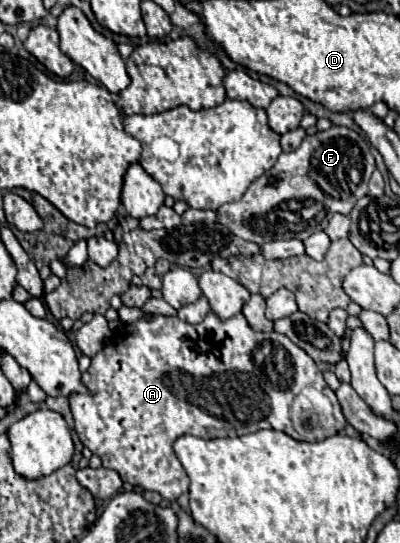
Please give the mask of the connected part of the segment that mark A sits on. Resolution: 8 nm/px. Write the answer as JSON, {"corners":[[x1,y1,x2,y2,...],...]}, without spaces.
{"corners":[[212,312,200,324,188,324,188,322,182,322,176,316,152,316,150,320,140,318,134,324,120,326,112,334,110,342,92,358,90,368,86,370,86,374,82,374,82,384,88,388,88,394,70,394,68,396,70,398,70,410,72,410,72,416,74,416,74,430,80,438,80,442,82,442,82,446,88,446,88,450,92,454,100,456,100,460,104,460,102,466,110,468,110,470,116,470,124,482,138,484,144,490,160,492,162,498,166,498,166,500,176,500,180,494,188,492,188,486,190,486,190,480,188,480,182,464,178,462,178,458,174,456,174,450,172,450,172,444,174,444,176,438,180,438,182,434,204,436,204,438,242,436,242,434,250,434,250,432,272,426,274,430,282,430,282,432,286,432,288,436,292,436,296,440,310,440,312,436,304,436,304,434,298,434,294,430,292,420,290,420,290,404,296,398,296,394,300,394,302,388,306,388,306,386,314,386,316,390,326,390,326,382,324,382,322,372,318,370,316,362,302,348,292,344,286,336,282,336,278,332,254,332,246,324,246,318,242,314,232,316,230,320,218,320,218,316,214,316]]}

